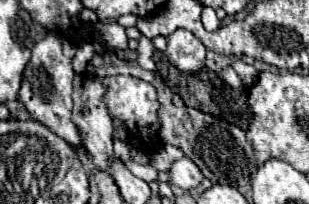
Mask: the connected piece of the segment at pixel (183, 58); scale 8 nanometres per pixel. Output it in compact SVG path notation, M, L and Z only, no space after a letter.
M178 28L168 36L168 48L164 50L170 64L174 64L184 74L194 74L204 68L206 48L188 30Z

